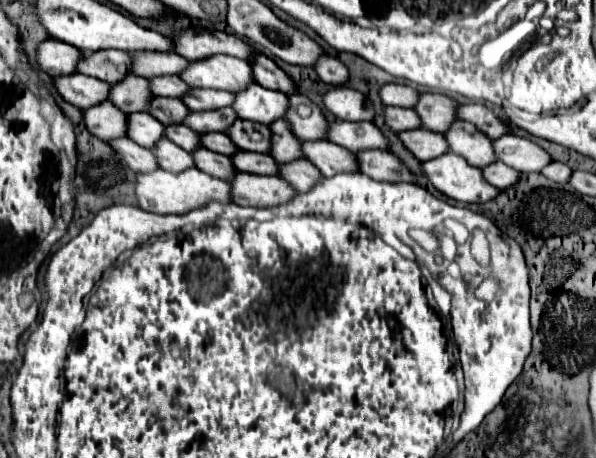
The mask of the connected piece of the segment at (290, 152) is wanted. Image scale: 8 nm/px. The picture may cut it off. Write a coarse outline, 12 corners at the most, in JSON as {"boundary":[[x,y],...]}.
{"boundary":[[288,120],[272,126],[270,154],[288,164],[300,158],[300,138]]}

